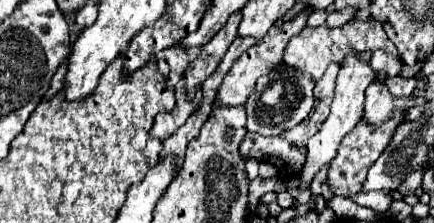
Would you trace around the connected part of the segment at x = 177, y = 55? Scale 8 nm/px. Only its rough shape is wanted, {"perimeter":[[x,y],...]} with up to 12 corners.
{"perimeter":[[177,44],[163,50],[171,74],[167,82],[173,90],[183,78],[195,48],[181,50]]}

